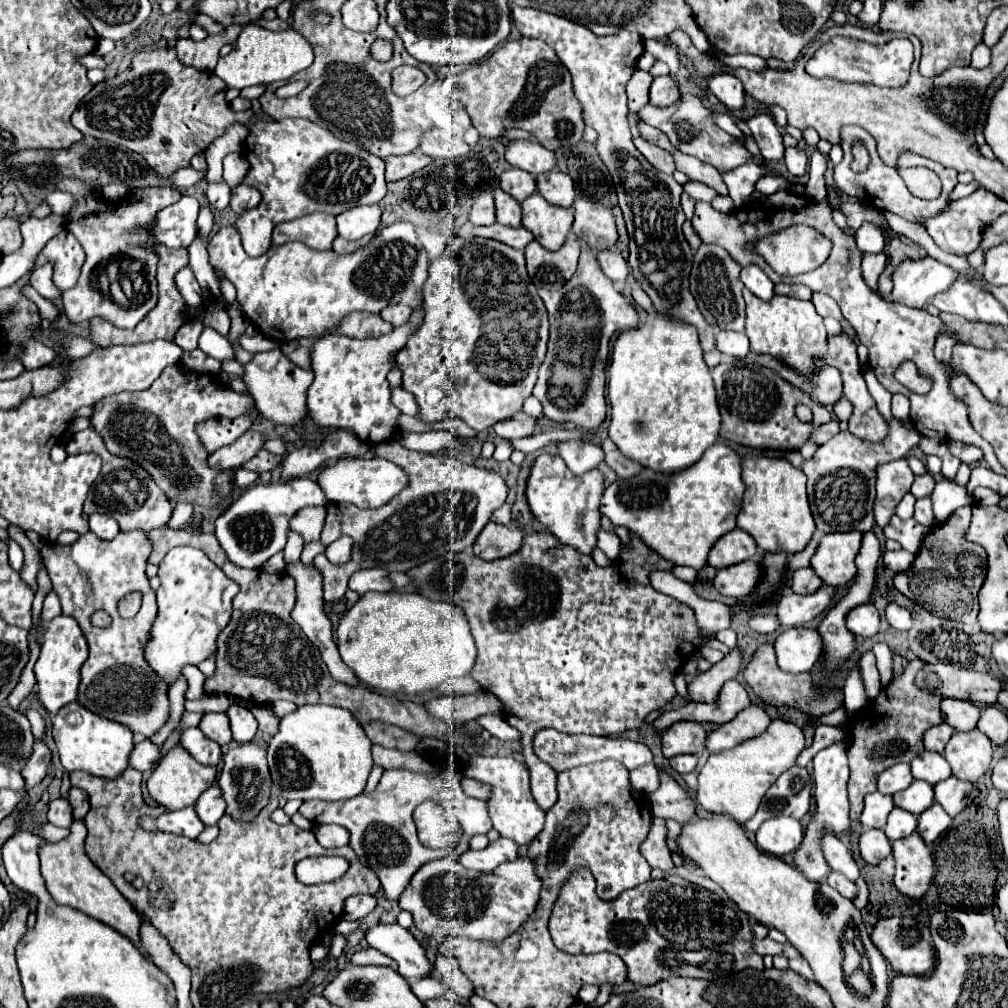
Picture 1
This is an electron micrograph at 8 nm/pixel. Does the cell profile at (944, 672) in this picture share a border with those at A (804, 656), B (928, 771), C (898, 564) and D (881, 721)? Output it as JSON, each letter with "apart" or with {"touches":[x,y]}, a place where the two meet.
{"A":"apart","B":"apart","C":"apart","D":{"touches":[922,687]}}

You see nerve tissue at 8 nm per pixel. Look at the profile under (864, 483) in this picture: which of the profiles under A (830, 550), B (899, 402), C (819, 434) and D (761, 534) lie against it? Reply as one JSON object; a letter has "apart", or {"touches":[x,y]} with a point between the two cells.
{"A":{"touches":[842,531]},"B":{"touches":[891,409]},"C":{"touches":[831,438]},"D":{"touches":[807,499]}}

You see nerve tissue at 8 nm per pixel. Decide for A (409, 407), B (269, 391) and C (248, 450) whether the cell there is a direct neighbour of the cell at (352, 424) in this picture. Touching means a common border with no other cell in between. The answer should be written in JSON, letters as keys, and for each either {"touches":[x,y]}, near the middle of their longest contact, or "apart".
{"A":{"touches":[392,401]},"B":{"touches":[307,390]},"C":"apart"}

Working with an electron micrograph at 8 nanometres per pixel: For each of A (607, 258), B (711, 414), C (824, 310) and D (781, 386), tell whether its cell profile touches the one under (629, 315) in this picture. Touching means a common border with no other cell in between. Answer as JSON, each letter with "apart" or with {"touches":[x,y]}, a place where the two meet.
{"A":{"touches":[603,270]},"B":{"touches":[606,390]},"C":"apart","D":"apart"}

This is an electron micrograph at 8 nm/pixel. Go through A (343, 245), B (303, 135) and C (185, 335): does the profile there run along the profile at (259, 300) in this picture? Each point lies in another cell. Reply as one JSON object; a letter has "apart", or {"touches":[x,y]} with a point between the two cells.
{"A":{"touches":[344,254]},"B":{"touches":[243,246]},"C":"apart"}

